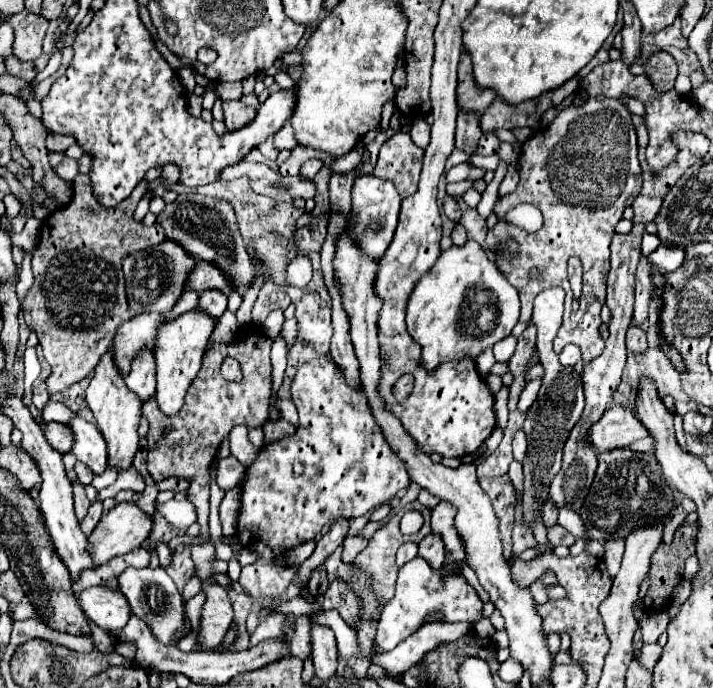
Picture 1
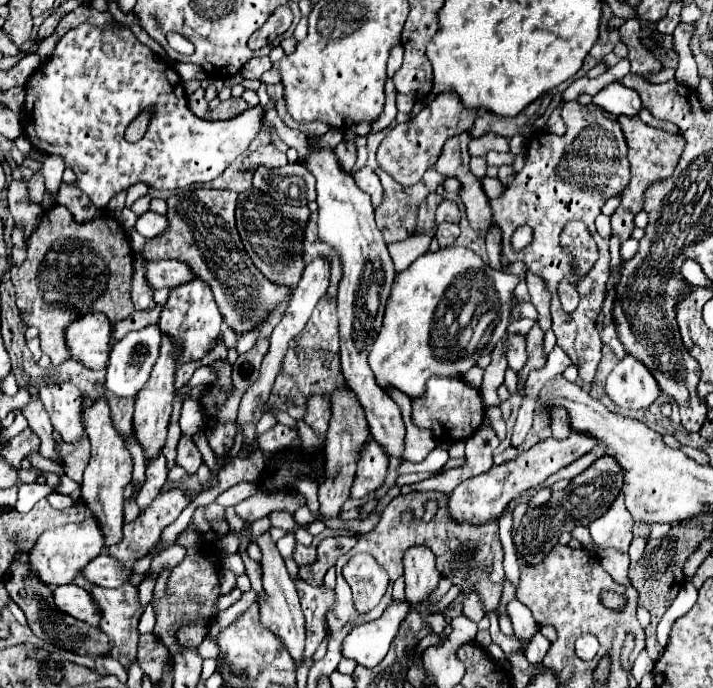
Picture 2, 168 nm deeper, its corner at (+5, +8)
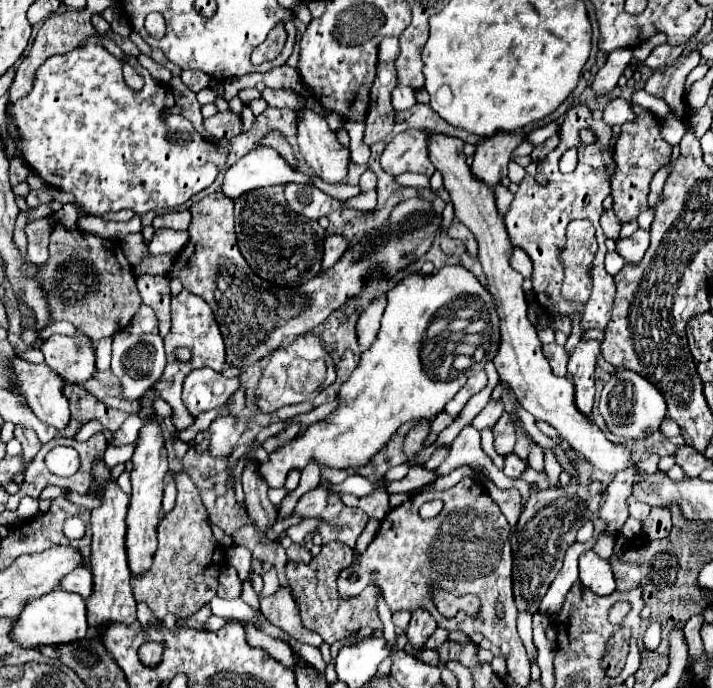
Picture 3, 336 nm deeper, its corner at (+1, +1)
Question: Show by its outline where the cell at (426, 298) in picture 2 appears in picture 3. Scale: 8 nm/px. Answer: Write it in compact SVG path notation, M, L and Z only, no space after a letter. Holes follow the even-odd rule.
M450 266L450 268L442 268L442 272L436 272L436 274L432 274L432 276L422 276L422 274L410 274L410 276L406 276L396 288L392 288L392 290L388 292L388 304L386 304L386 310L384 310L384 314L382 314L382 324L380 324L380 330L378 330L378 334L376 334L376 340L374 340L374 344L372 344L366 352L362 352L360 364L358 364L356 370L352 372L350 380L340 386L340 392L338 392L338 400L340 400L340 402L338 402L336 410L334 410L332 414L328 414L324 420L310 424L310 426L308 426L306 430L302 430L292 442L288 442L288 444L284 444L284 446L280 446L278 450L274 450L274 452L268 456L266 462L260 462L260 464L258 464L258 474L260 474L262 480L268 484L268 488L282 488L284 482L286 482L286 478L288 478L288 474L290 474L292 470L302 472L302 470L308 466L310 460L318 462L320 468L338 468L338 470L364 468L364 466L374 458L374 454L380 452L380 450L390 442L392 434L394 434L402 424L412 422L412 420L420 420L420 418L434 418L436 414L440 414L440 412L444 410L446 402L456 396L456 392L466 384L466 380L468 380L470 376L478 374L480 370L484 370L486 362L490 362L490 360L494 358L494 352L498 352L498 314L494 312L494 302L490 300L490 292L486 292L486 288L476 280L476 276L474 276L472 272L468 272L468 270L462 268L462 266ZM450 354L456 356L458 366L450 366Z

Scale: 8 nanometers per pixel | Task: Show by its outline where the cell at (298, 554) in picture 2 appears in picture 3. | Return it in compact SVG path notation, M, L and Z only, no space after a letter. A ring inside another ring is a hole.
M292 544L290 548L286 548L286 554L290 560L302 560L306 564L312 560L312 554L302 544Z

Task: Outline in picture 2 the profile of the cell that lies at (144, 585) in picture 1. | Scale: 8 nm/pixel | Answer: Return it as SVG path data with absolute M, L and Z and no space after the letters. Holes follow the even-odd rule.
M100 553L96 559L92 559L84 567L84 575L94 585L100 585L100 587L120 587L124 583L130 583L130 577L134 575L134 569L124 565L118 559L110 557L108 553Z

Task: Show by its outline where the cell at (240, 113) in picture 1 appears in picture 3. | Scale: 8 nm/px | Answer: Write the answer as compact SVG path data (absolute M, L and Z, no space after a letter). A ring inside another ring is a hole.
M230 110L218 112L212 118L204 120L204 128L208 134L220 138L220 140L230 140L242 132L242 122L240 114L234 114Z

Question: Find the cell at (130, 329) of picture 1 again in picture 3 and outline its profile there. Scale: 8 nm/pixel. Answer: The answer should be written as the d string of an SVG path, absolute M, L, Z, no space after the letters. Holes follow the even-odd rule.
M52 334L40 344L46 366L50 366L64 382L68 384L84 384L96 372L94 366L94 348L90 346L90 338L76 334L76 338L68 338L62 334Z

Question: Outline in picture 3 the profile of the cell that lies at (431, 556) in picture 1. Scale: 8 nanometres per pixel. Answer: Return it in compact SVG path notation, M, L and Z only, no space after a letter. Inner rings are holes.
M422 610L412 612L412 620L410 620L410 626L408 626L408 630L406 630L408 644L410 644L414 650L424 650L426 640L434 634L436 628L438 628L438 626L436 626L436 620L434 620L430 614L426 614L426 612L422 612Z

